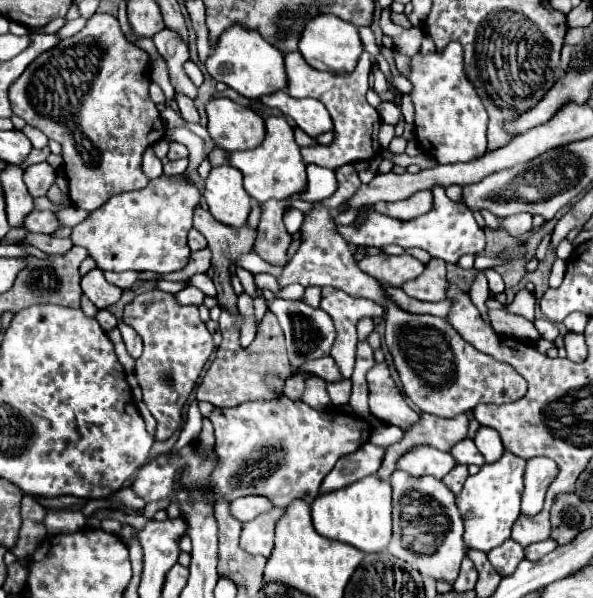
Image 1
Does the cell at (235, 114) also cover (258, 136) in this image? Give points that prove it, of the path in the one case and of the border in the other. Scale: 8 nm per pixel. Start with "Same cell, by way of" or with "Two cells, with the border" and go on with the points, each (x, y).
Same cell, by way of (244, 129)

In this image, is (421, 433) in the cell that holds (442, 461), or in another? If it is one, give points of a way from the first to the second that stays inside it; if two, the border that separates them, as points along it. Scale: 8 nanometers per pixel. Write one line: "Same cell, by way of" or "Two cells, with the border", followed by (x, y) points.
Two cells, with the border (397, 469), (398, 460), (412, 448), (421, 445), (449, 452)

